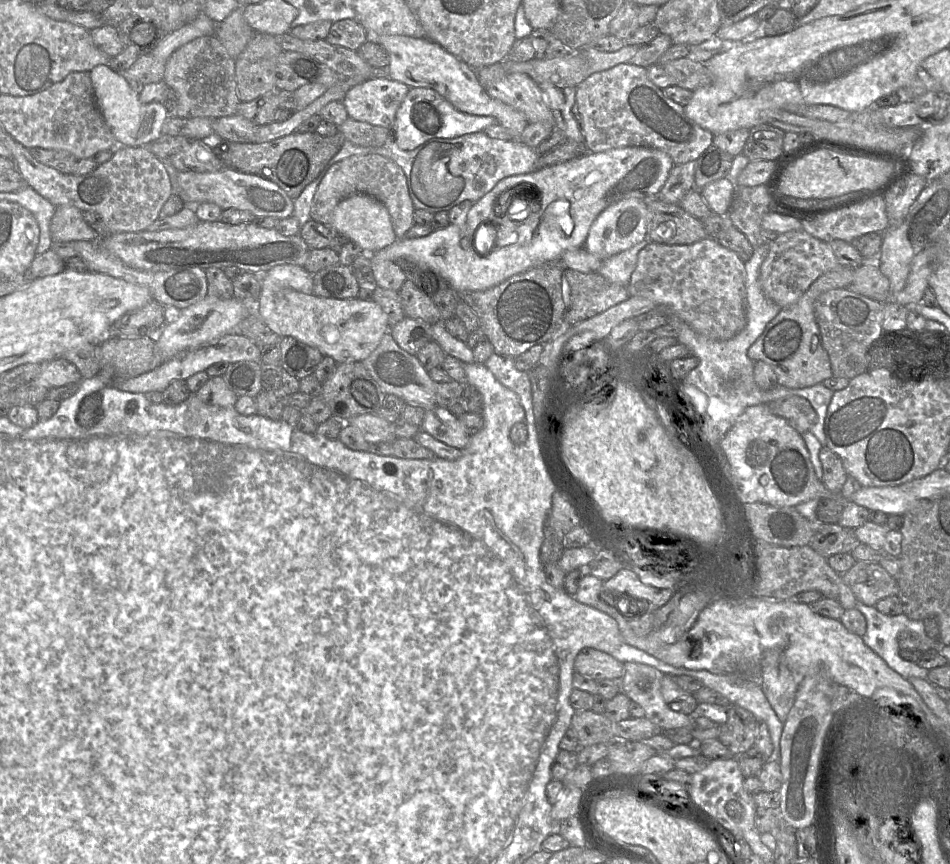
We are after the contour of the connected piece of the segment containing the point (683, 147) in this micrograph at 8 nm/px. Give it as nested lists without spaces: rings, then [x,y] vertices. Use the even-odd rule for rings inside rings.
[[[629,63],[618,64],[596,72],[583,80],[575,90],[575,106],[584,135],[585,152],[603,152],[623,147],[648,147],[668,154],[674,165],[695,161],[713,143],[714,135],[691,120],[684,106],[671,100],[648,78],[647,68]]]

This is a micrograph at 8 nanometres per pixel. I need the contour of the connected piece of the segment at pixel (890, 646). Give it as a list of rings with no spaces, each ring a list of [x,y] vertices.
[[[857,599],[855,608],[866,619],[867,629],[862,639],[869,648],[903,678],[927,679],[929,670],[919,666],[917,662],[902,658],[897,642],[897,636],[902,631],[910,631],[919,636],[926,636],[923,621],[911,620],[904,613],[897,616],[884,615],[875,606],[867,606],[857,601]]]

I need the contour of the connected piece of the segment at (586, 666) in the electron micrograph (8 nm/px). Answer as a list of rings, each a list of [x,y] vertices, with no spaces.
[[[586,647],[577,654],[574,669],[594,680],[620,681],[624,674],[624,663],[604,651]]]

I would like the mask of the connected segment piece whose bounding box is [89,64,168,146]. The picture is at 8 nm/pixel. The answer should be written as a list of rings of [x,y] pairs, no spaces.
[[[97,65],[90,72],[95,102],[117,143],[124,146],[143,146],[162,135],[168,109],[161,102],[144,104],[127,79],[108,65]]]

